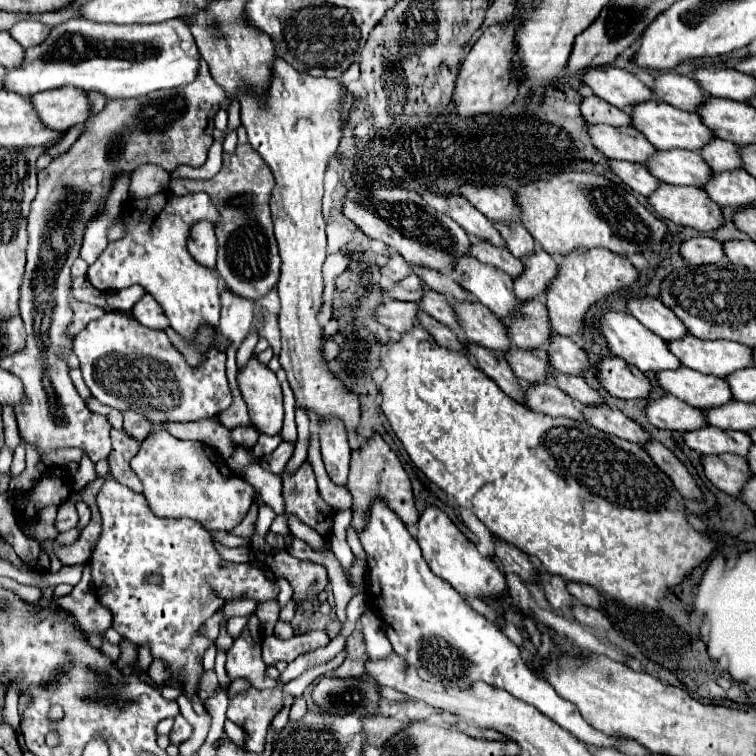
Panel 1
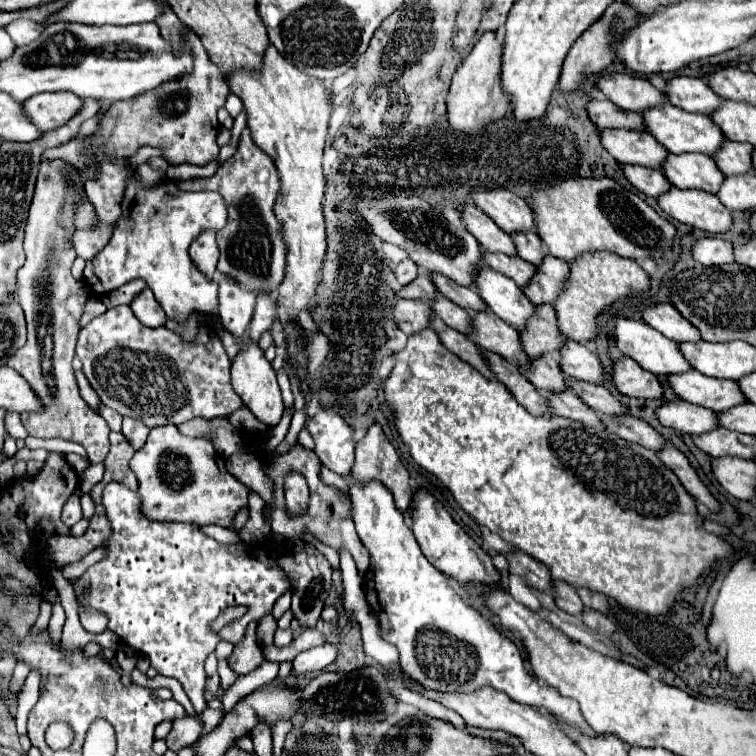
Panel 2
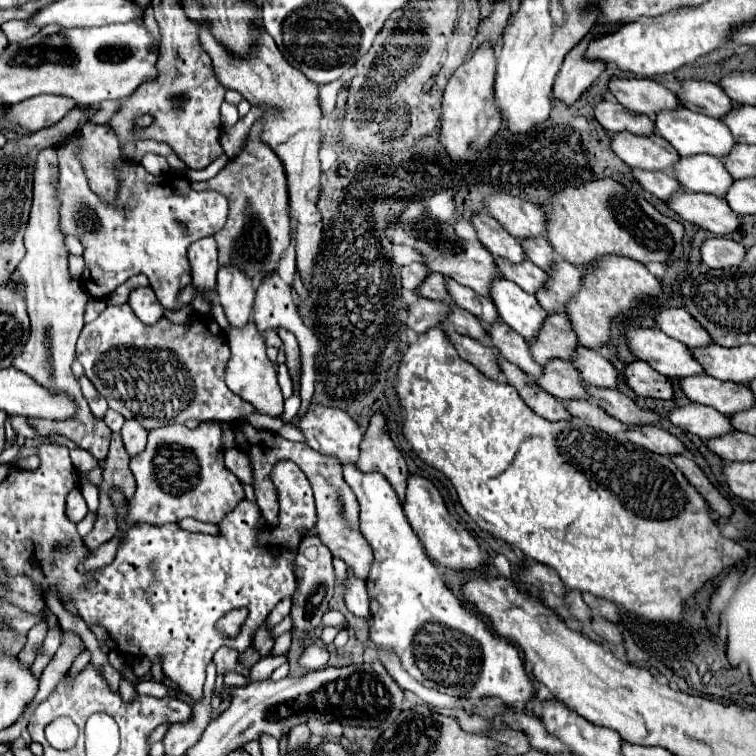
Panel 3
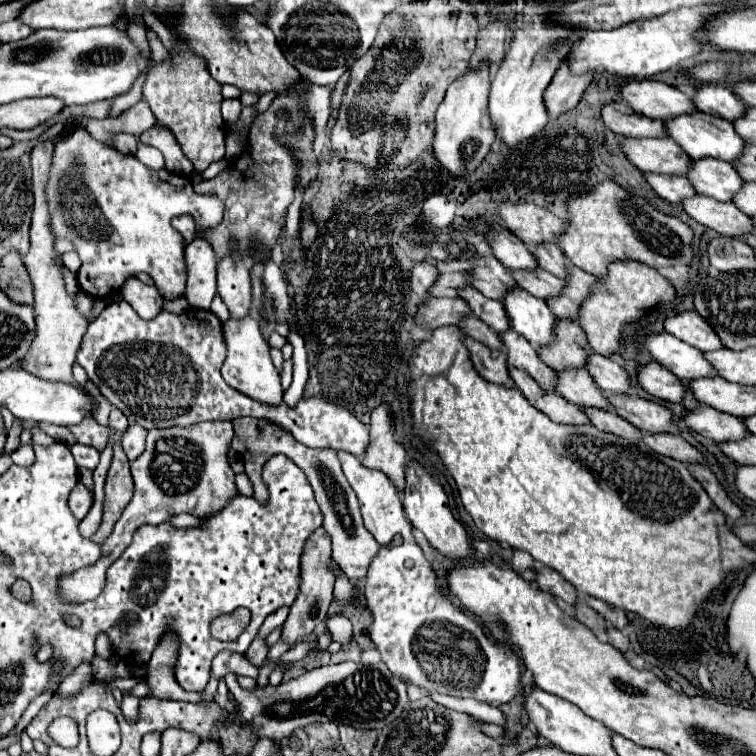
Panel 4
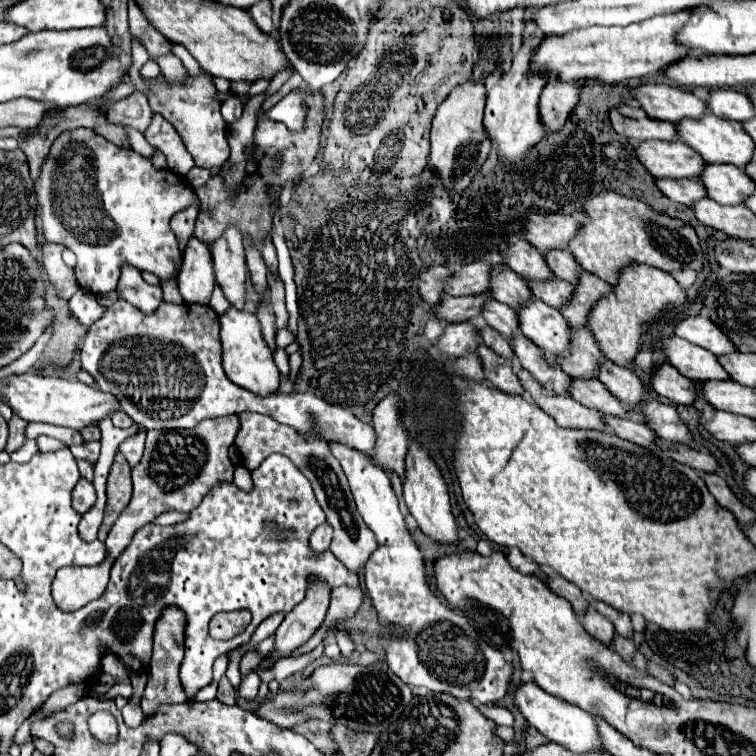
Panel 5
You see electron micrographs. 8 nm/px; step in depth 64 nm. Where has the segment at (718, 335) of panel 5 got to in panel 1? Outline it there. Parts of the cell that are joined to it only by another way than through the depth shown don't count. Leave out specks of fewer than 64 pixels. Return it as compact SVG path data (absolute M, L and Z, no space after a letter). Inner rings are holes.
M630 300L628 310L634 318L638 318L646 328L662 336L664 340L680 340L680 336L686 336L688 330L678 316L664 306L660 300Z

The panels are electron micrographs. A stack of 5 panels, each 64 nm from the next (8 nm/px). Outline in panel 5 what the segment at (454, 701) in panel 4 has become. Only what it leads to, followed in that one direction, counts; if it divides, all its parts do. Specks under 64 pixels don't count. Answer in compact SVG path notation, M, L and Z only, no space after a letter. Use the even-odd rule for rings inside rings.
M479 705L477 707L484 716L494 720L497 725L513 726L514 724L514 717L512 713L504 707L498 705L491 708L486 705Z

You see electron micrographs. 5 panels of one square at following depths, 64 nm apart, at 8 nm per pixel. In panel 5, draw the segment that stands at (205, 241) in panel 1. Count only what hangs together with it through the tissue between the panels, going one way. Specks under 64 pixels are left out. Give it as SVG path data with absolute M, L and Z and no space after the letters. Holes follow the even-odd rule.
M196 236L188 240L182 256L182 268L178 272L178 290L186 302L208 304L214 288L212 258L208 256L208 246Z

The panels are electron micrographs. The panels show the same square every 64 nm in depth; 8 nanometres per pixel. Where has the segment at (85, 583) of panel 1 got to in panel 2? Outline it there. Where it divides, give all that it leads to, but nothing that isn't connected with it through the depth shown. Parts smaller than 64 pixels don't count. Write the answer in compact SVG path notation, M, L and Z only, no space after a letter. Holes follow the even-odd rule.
M80 606L78 610L80 610L80 622L82 622L82 626L84 626L88 632L92 632L92 634L102 634L102 632L106 630L108 620L106 620L104 614L92 612L92 610L82 608L82 606Z

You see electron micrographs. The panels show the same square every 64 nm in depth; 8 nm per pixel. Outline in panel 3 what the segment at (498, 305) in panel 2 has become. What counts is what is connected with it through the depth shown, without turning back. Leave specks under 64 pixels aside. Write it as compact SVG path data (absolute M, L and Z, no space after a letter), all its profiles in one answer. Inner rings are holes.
M502 278L492 284L490 298L494 300L500 318L512 330L524 336L528 344L532 344L548 318L548 312L538 304L536 296L524 292L520 286Z

